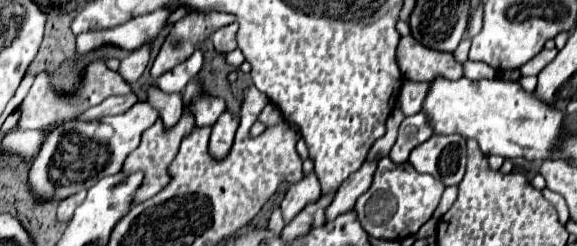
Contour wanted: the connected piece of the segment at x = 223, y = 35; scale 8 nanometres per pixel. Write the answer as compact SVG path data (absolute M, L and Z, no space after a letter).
M237 22L221 27L219 31L215 31L215 35L211 37L211 39L213 39L213 45L215 45L215 51L217 51L217 53L229 53L229 51L237 49L237 31Z

